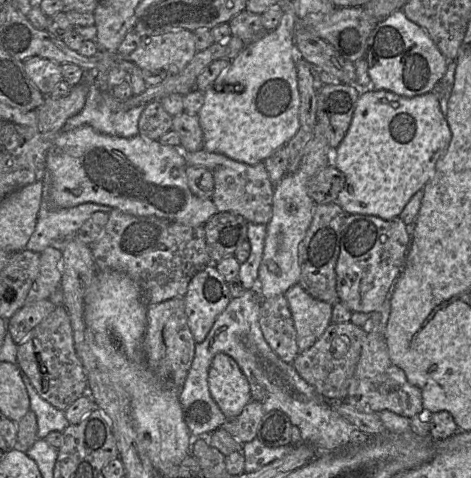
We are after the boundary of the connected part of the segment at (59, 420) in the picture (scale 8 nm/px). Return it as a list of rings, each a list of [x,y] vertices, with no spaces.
[[[21,372],[23,382],[30,399],[30,410],[37,417],[37,437],[44,439],[52,431],[63,432],[69,424],[65,417],[65,411],[58,410],[50,403],[42,399],[34,389],[29,378]]]

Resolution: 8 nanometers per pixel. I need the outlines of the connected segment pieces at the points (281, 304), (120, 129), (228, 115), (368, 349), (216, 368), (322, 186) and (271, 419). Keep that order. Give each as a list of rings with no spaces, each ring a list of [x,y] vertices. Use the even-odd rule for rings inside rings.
[[[284,295],[262,300],[259,325],[274,353],[291,364],[298,355],[298,346],[292,314]]]
[[[91,84],[85,106],[66,121],[62,131],[88,125],[103,134],[131,138],[139,134],[138,122],[144,107],[140,105],[128,111],[112,111],[104,103],[100,89]]]
[[[284,3],[287,4],[282,7],[284,14],[277,28],[268,32],[261,39],[247,44],[231,61],[229,68],[219,75],[213,85],[204,92],[204,103],[197,114],[204,137],[204,150],[223,154],[241,163],[256,165],[264,162],[279,148],[286,146],[297,133],[300,125],[300,95],[294,33],[299,19],[291,9],[291,3]]]
[[[367,333],[365,337],[354,376],[343,401],[360,411],[378,413],[389,410],[409,419],[426,414],[421,390],[410,384],[404,371],[392,363],[384,337],[375,333]]]
[[[228,355],[214,356],[208,371],[213,400],[227,420],[237,417],[251,401],[249,383],[237,363]]]
[[[329,164],[310,178],[307,191],[315,204],[329,204],[336,200],[344,185],[344,174]]]
[[[278,410],[269,411],[260,421],[256,438],[271,448],[291,445],[291,427],[286,414]]]

